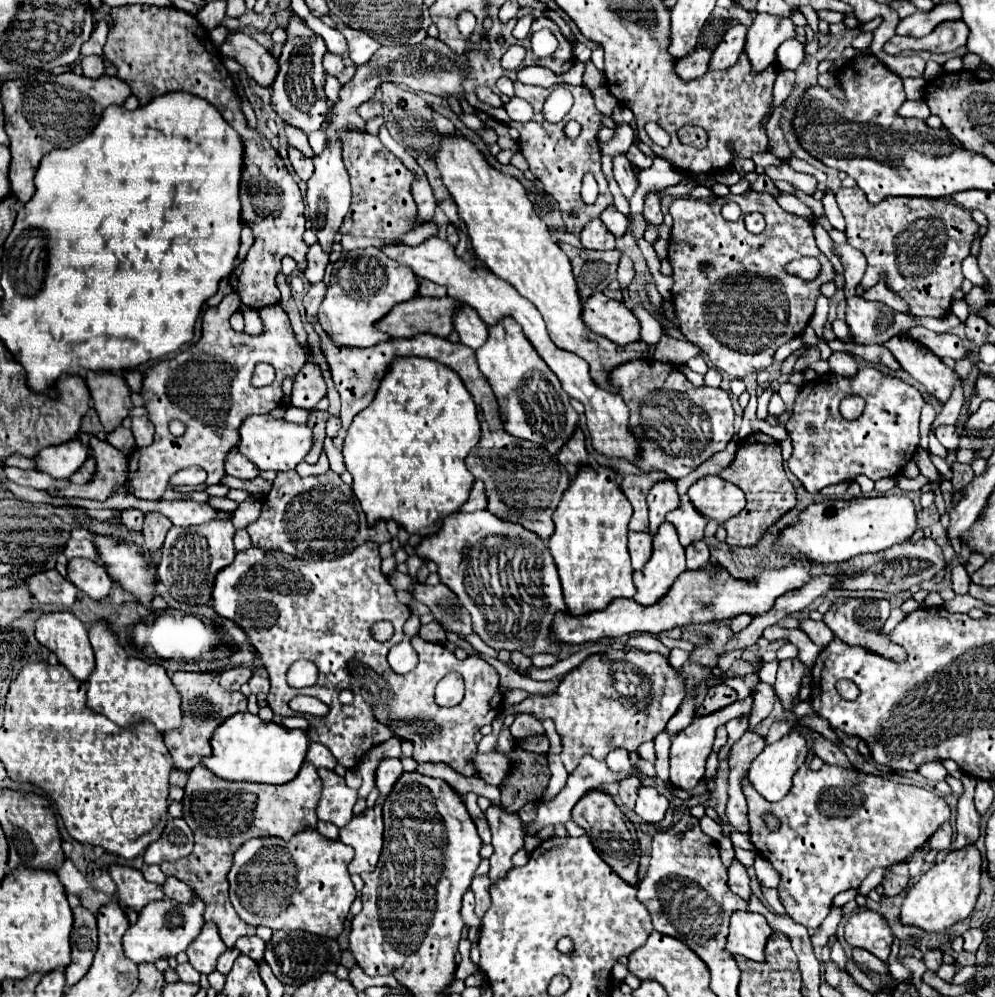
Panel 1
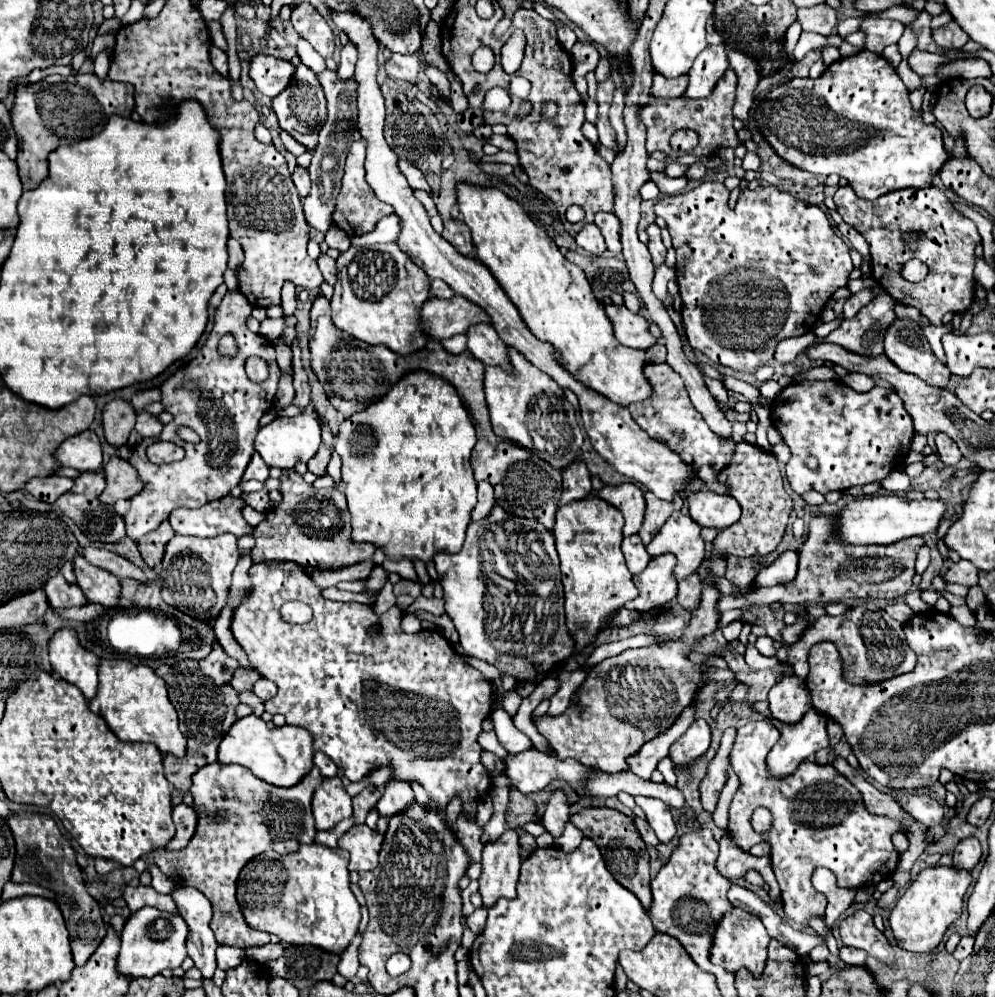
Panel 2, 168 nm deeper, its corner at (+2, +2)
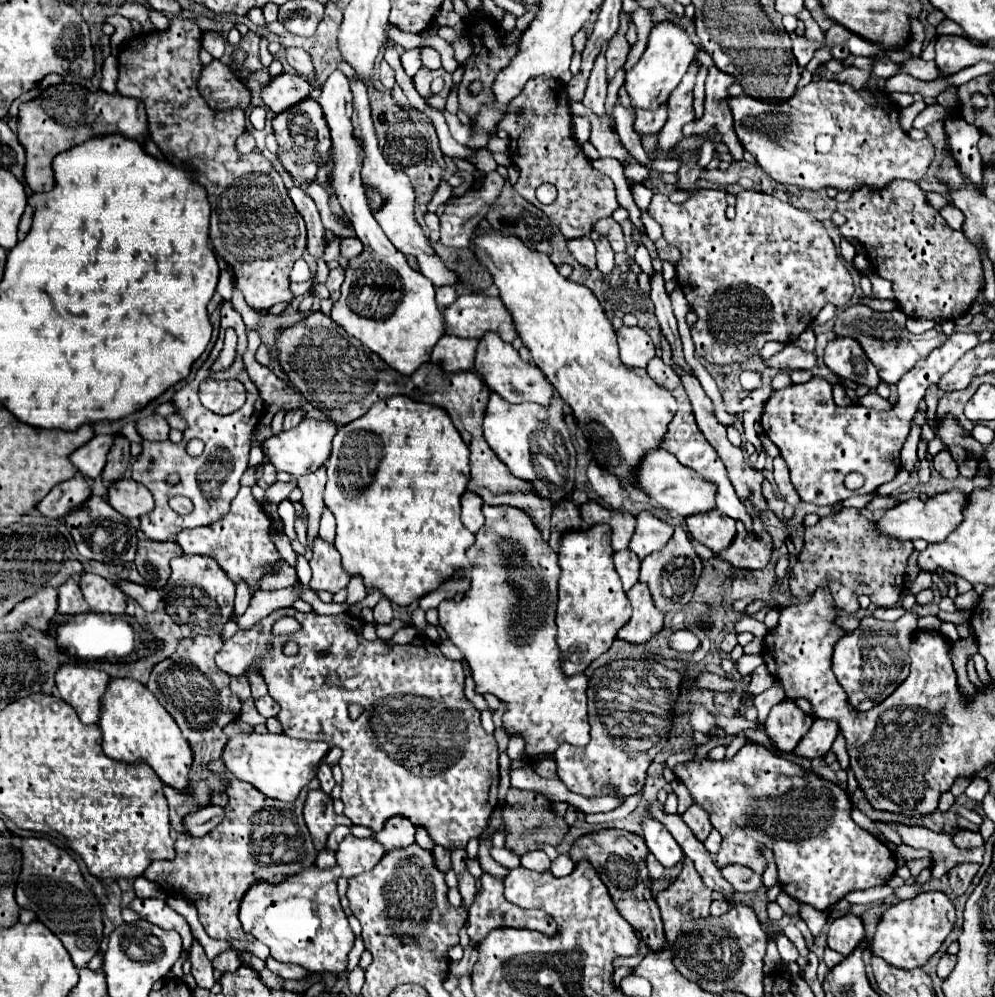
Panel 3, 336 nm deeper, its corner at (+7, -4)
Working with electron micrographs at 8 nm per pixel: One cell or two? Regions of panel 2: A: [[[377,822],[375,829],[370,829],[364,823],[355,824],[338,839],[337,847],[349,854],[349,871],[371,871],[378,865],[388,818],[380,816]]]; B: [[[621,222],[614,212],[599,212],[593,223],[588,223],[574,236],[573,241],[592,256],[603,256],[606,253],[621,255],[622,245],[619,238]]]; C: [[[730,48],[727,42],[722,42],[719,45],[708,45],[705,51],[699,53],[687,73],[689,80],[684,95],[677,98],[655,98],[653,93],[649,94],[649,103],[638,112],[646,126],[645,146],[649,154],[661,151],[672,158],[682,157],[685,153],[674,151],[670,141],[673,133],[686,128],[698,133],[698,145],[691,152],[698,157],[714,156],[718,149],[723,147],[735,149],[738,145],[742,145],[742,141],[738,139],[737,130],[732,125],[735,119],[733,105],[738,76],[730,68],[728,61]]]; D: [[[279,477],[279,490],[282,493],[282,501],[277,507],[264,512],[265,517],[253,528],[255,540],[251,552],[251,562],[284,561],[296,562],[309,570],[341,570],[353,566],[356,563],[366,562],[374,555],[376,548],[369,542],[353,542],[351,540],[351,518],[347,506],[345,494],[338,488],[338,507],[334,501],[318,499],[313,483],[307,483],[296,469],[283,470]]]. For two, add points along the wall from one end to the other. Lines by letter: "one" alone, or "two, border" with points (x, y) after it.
A: one
B: two, border (593, 223), (600, 231), (608, 252)
C: two, border (729, 67), (706, 96), (690, 98), (683, 95)
D: one

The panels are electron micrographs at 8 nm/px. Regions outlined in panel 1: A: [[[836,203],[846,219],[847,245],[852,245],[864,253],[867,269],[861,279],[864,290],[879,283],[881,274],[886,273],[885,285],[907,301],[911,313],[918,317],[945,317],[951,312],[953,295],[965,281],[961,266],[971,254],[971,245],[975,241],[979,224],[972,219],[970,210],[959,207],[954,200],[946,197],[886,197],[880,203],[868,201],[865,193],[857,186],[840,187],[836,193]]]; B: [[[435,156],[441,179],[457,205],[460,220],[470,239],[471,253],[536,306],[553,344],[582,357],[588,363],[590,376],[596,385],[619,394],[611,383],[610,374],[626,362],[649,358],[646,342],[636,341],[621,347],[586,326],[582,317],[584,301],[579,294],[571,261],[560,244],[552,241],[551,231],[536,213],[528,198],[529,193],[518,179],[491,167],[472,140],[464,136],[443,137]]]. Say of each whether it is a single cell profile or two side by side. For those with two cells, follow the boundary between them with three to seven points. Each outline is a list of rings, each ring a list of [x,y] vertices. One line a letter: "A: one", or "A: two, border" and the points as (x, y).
A: one
B: one

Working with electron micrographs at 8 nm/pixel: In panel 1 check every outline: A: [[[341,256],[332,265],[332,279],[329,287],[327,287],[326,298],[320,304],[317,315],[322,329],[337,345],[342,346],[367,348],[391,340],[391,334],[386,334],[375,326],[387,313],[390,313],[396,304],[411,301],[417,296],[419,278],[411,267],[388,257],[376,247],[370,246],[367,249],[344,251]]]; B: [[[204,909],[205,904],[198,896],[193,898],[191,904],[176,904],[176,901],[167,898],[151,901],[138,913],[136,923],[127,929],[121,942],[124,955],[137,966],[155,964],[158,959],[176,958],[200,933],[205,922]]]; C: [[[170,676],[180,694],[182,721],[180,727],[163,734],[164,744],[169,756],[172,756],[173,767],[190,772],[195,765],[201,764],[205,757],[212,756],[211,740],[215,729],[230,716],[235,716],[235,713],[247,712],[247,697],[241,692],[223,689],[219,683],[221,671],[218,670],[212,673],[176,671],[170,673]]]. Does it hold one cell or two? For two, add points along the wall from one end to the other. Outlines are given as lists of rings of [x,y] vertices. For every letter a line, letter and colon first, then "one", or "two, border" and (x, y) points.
A: one
B: one
C: one

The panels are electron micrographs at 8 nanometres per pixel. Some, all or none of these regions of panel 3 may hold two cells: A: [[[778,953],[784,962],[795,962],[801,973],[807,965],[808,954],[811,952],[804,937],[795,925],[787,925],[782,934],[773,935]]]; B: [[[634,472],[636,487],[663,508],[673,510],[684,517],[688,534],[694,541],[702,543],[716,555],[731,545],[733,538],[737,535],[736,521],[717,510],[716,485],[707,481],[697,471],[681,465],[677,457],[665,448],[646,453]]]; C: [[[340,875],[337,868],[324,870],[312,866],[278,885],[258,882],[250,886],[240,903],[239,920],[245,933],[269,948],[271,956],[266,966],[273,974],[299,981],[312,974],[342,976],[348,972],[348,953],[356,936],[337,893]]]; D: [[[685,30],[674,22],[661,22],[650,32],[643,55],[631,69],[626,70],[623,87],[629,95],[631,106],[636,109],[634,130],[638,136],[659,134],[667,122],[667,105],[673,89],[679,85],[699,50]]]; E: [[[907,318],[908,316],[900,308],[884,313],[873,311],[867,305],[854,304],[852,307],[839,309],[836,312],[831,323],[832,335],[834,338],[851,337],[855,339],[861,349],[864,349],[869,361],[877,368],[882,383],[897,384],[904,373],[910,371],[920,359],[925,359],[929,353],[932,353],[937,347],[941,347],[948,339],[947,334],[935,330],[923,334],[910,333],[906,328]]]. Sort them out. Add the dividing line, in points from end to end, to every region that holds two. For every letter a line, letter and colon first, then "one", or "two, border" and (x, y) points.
A: two, border (782, 932), (798, 952), (796, 961)
B: two, border (716, 509), (691, 514), (685, 518)
C: two, border (270, 956), (281, 962), (298, 964), (312, 973)
D: two, border (665, 104), (661, 104), (653, 110), (645, 108), (638, 108), (636, 110)
E: one

